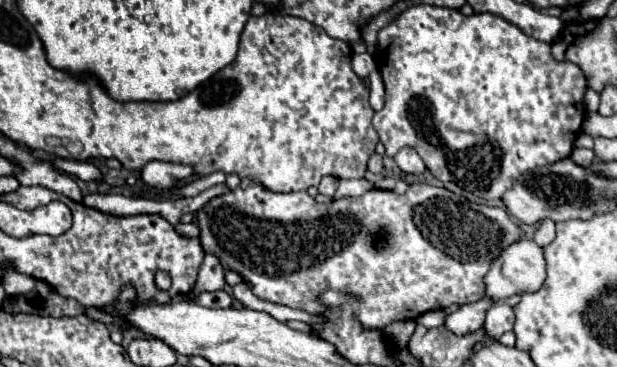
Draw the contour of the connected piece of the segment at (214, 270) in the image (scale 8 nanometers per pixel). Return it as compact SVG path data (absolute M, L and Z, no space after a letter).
M208 254L204 256L204 262L200 266L200 274L198 274L198 282L194 284L196 286L196 296L194 294L188 294L188 296L182 296L182 298L174 298L176 300L196 300L200 292L208 290L208 292L216 292L224 286L224 270L220 266L220 260L214 256L214 254Z

